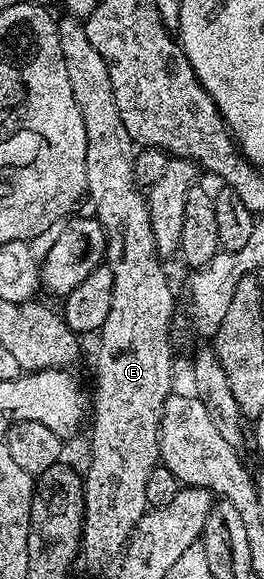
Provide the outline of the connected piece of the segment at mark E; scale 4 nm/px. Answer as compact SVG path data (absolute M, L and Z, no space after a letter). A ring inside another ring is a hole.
M71 17L61 18L58 23L60 29L60 44L62 45L62 57L66 61L66 77L70 77L70 90L74 92L74 101L78 101L78 109L82 113L82 125L86 125L86 181L88 182L87 194L92 195L92 203L96 206L95 218L99 219L106 232L108 250L106 252L106 265L112 270L112 296L110 297L110 311L106 313L106 321L102 321L99 331L89 334L83 344L82 351L85 356L92 355L92 367L96 370L96 416L92 419L92 460L88 463L88 475L83 476L84 481L84 537L82 540L83 558L88 558L92 563L108 563L119 560L129 539L132 538L132 530L140 523L144 512L149 510L146 499L146 481L150 473L158 465L160 457L160 420L164 418L164 403L169 395L173 394L172 387L172 343L168 340L168 322L172 319L172 287L164 276L164 267L158 258L155 241L155 233L149 211L149 202L142 194L141 188L135 179L134 172L134 144L130 133L126 133L126 125L122 125L122 117L118 113L118 105L114 105L114 89L110 85L110 73L106 69L106 61L102 61L102 53L90 45L90 37L86 37L86 29L83 22Z

